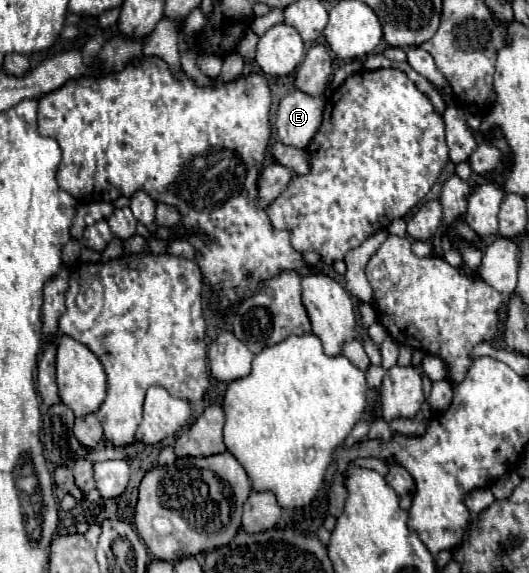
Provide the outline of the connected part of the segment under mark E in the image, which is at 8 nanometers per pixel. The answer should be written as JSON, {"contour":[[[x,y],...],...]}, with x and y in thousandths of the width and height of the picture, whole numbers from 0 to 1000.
{"contour":[[[565,155],[539,166],[520,197],[524,243],[546,257],[580,260],[607,218],[614,169],[580,166]]]}

